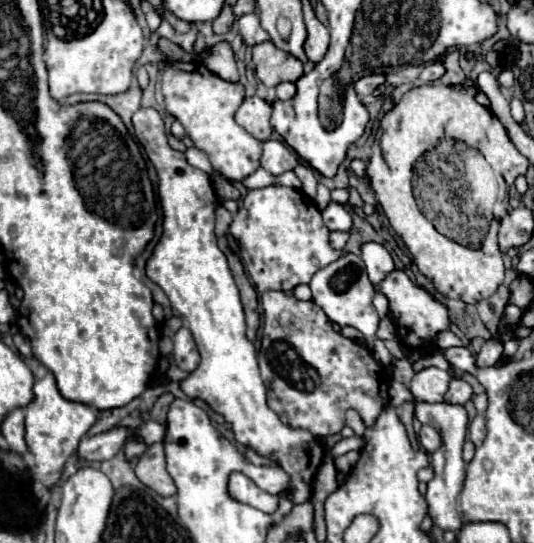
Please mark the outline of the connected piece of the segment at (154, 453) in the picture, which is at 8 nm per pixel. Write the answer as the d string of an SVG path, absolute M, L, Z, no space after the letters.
M154 443L144 451L144 455L138 459L136 465L136 477L162 497L176 495L176 485L166 471L166 457L162 443Z

